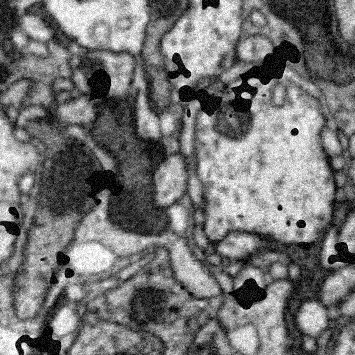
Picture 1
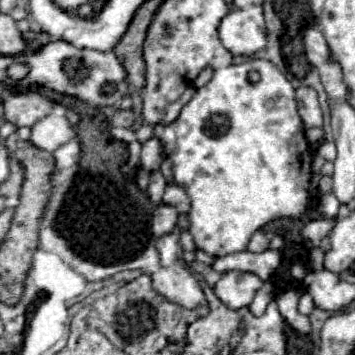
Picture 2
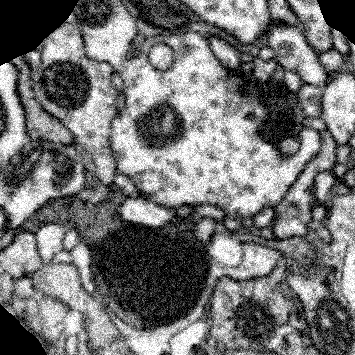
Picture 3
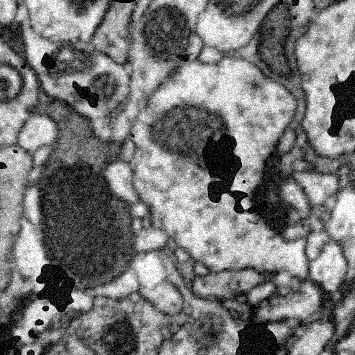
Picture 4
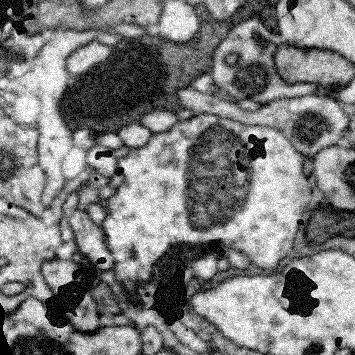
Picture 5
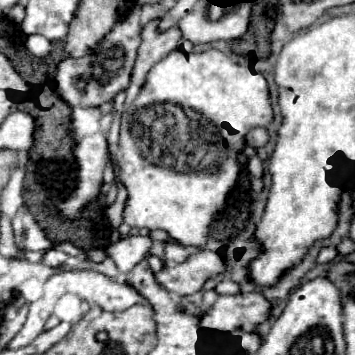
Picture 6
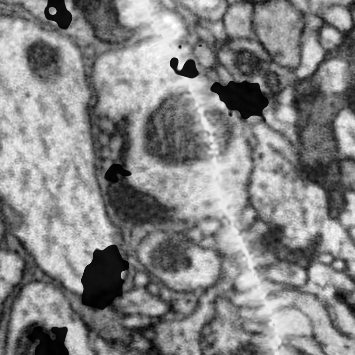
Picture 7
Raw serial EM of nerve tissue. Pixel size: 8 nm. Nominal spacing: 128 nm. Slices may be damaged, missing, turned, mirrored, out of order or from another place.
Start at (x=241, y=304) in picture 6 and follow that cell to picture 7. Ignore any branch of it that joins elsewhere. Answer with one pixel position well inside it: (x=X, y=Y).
(x=137, y=302)

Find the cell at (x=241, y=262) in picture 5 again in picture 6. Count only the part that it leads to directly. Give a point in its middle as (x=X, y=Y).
(x=259, y=138)

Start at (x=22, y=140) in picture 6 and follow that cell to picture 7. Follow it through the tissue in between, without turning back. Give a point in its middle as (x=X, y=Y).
(x=350, y=143)

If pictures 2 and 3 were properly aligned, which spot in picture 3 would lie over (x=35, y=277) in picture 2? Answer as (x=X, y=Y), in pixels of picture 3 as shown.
(x=150, y=349)

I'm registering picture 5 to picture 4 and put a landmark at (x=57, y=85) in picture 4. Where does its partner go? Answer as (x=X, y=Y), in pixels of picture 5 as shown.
(x=233, y=36)

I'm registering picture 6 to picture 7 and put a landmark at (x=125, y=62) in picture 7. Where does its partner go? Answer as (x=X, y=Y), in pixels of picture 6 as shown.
(x=227, y=70)

